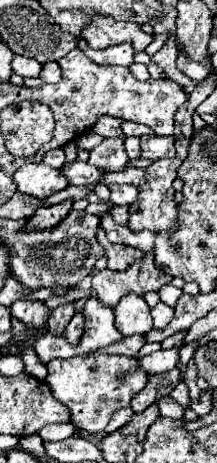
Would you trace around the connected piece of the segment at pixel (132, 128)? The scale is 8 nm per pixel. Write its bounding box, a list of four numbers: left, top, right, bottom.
[122,122,152,136]

